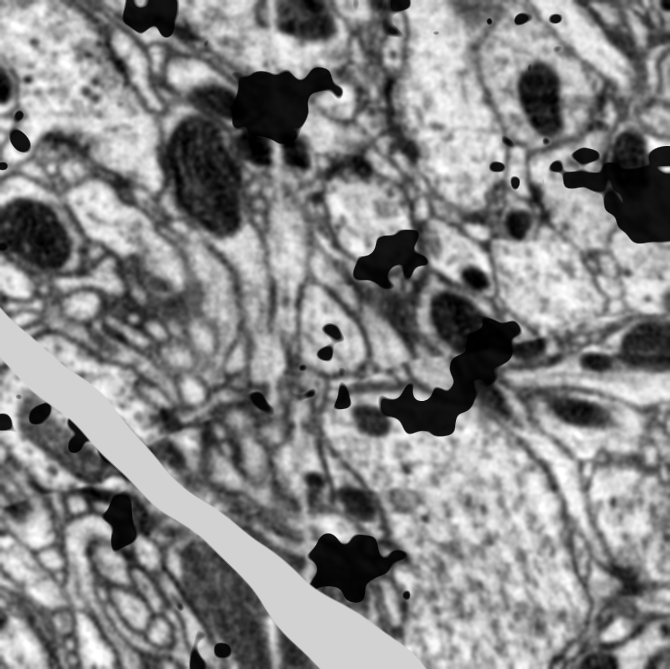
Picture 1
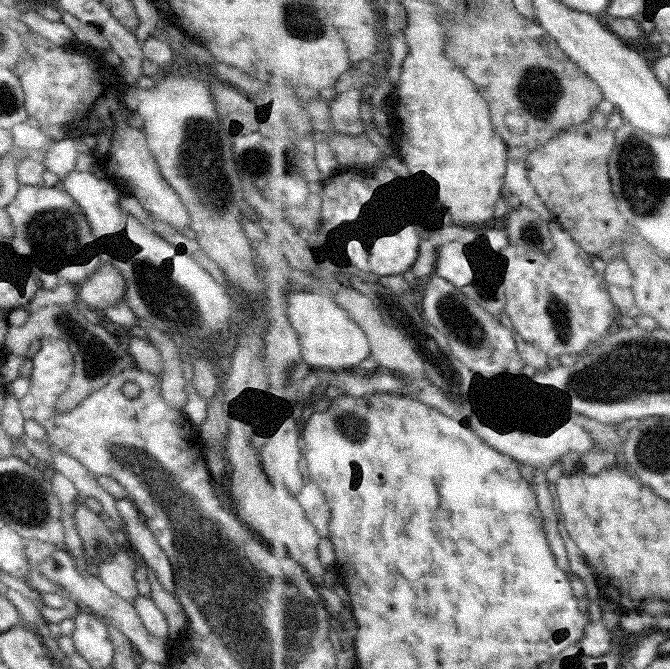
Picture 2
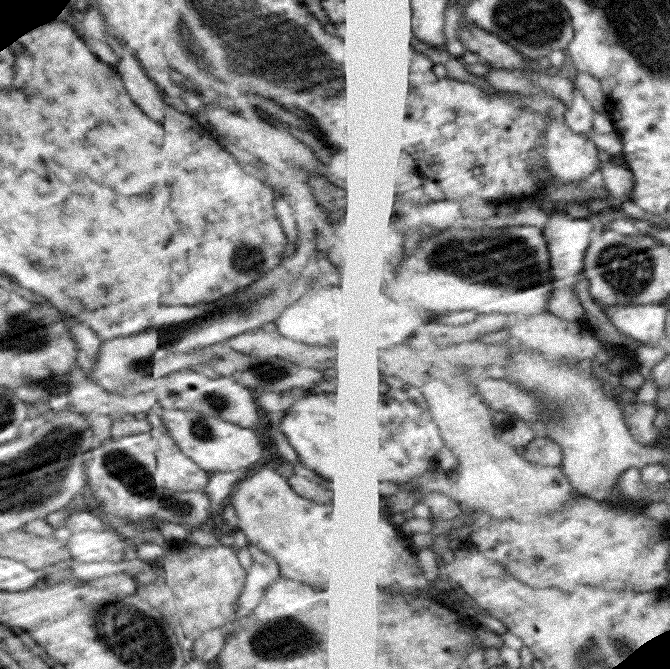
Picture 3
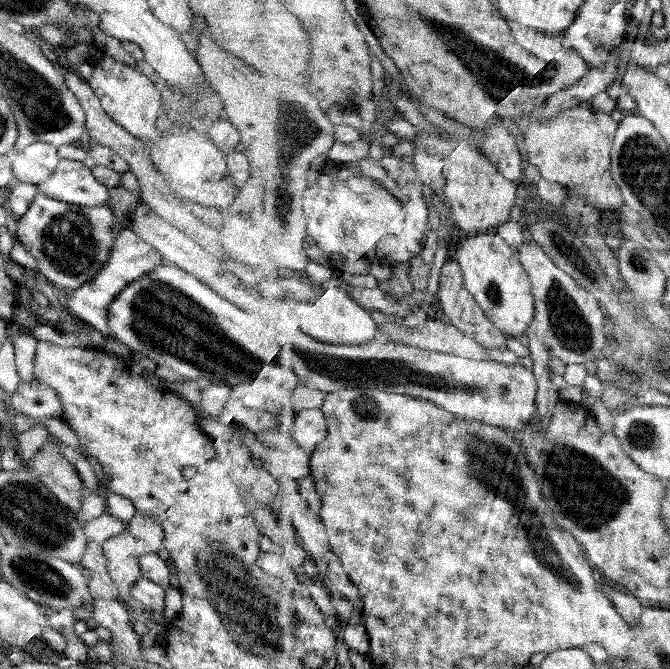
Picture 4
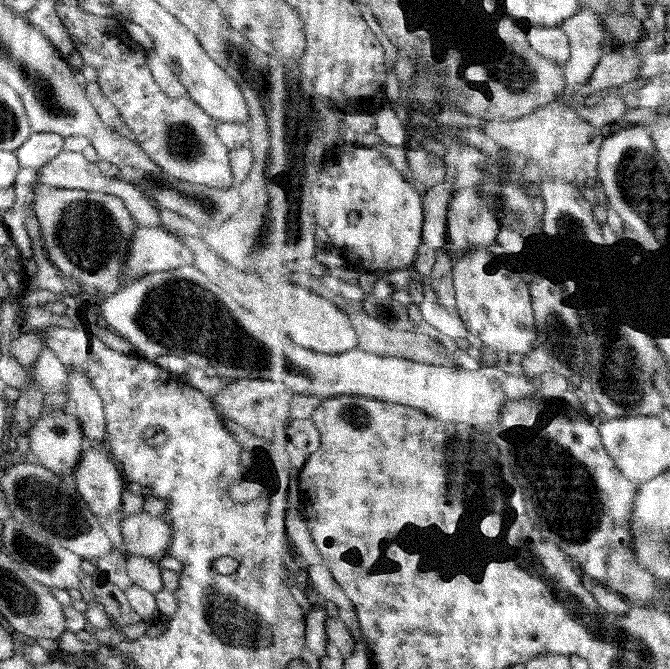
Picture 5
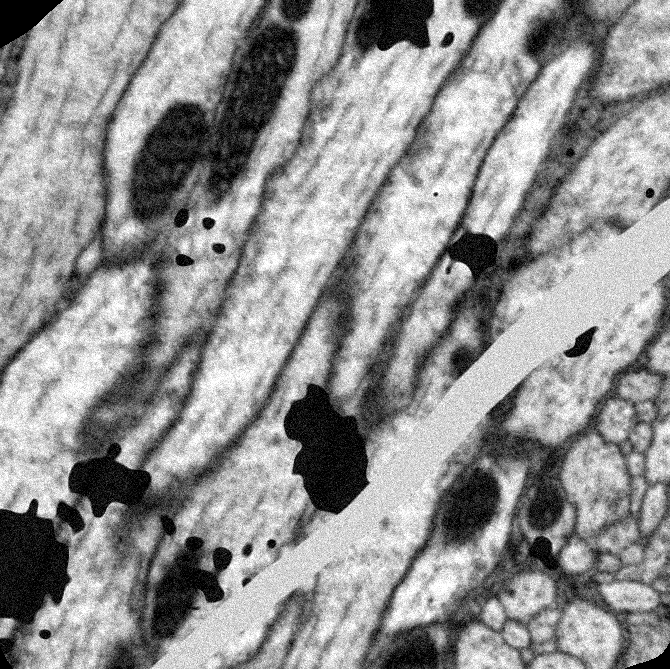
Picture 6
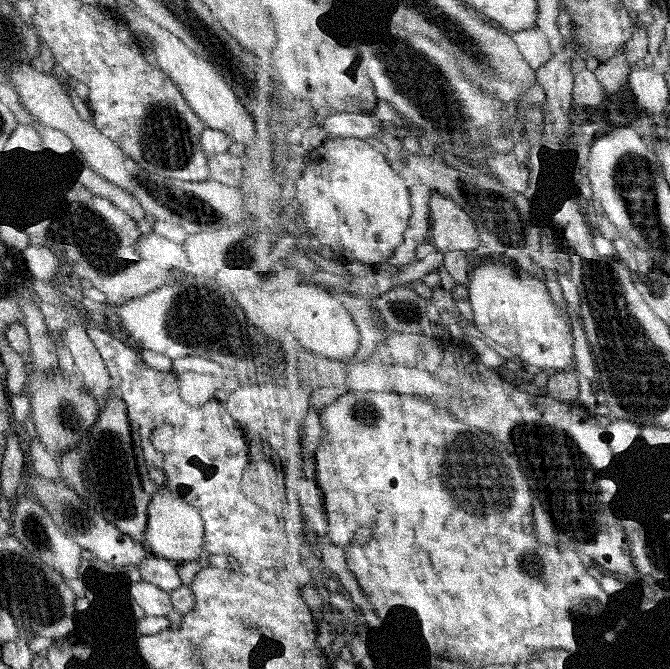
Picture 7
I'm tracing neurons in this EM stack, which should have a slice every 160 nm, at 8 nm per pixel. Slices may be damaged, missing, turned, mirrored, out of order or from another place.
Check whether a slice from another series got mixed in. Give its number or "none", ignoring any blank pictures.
6

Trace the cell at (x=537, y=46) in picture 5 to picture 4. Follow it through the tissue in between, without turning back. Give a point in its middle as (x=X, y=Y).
(x=540, y=45)

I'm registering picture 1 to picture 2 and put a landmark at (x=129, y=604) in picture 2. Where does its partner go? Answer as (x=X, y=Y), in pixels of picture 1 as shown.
(x=132, y=611)

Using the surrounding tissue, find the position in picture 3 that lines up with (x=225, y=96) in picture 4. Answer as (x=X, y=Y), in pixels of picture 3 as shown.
(x=561, y=481)

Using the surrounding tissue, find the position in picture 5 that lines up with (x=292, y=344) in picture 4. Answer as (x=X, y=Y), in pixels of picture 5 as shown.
(x=283, y=354)

